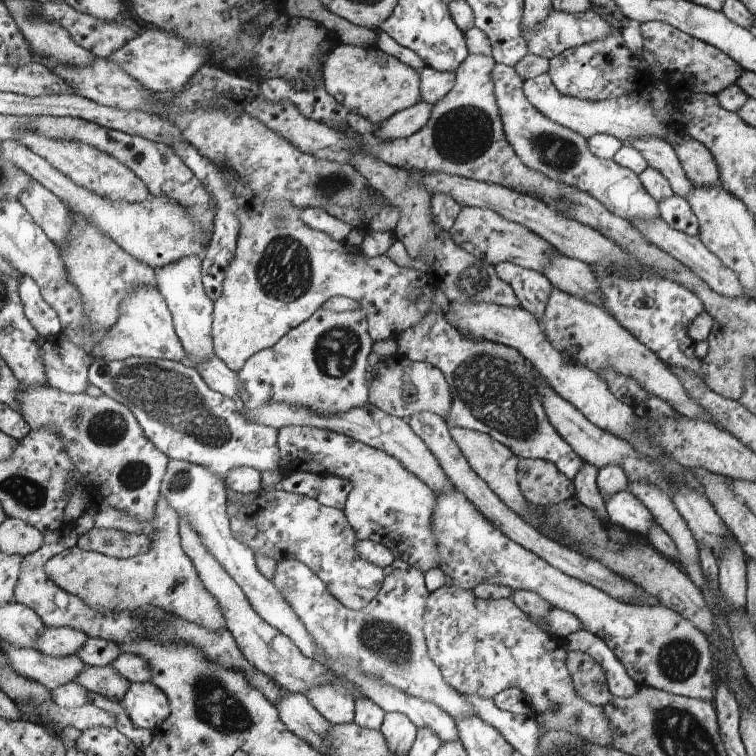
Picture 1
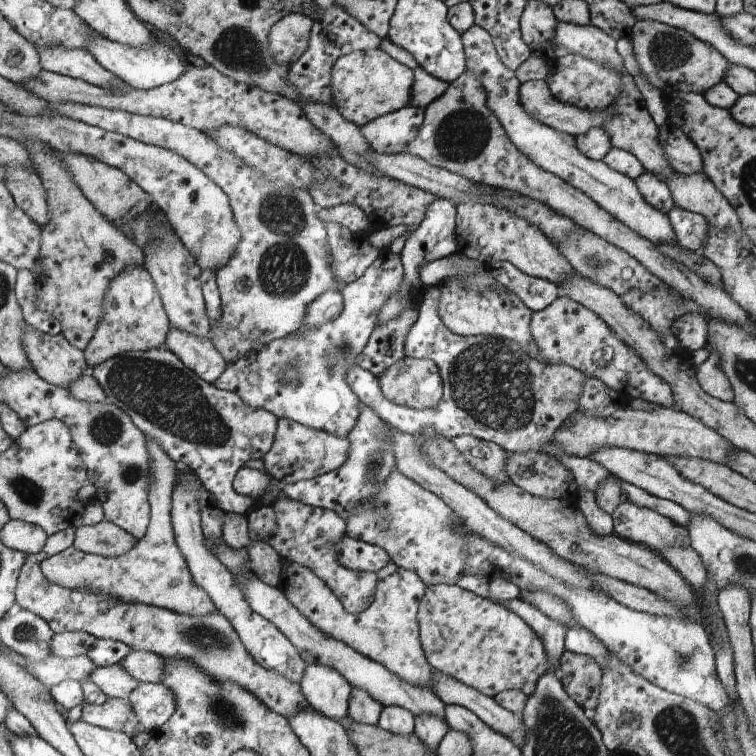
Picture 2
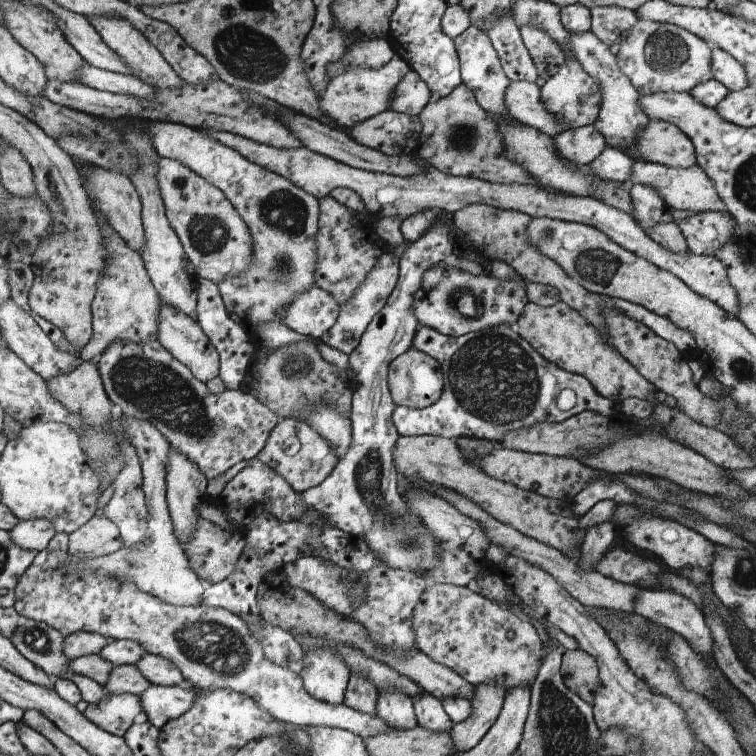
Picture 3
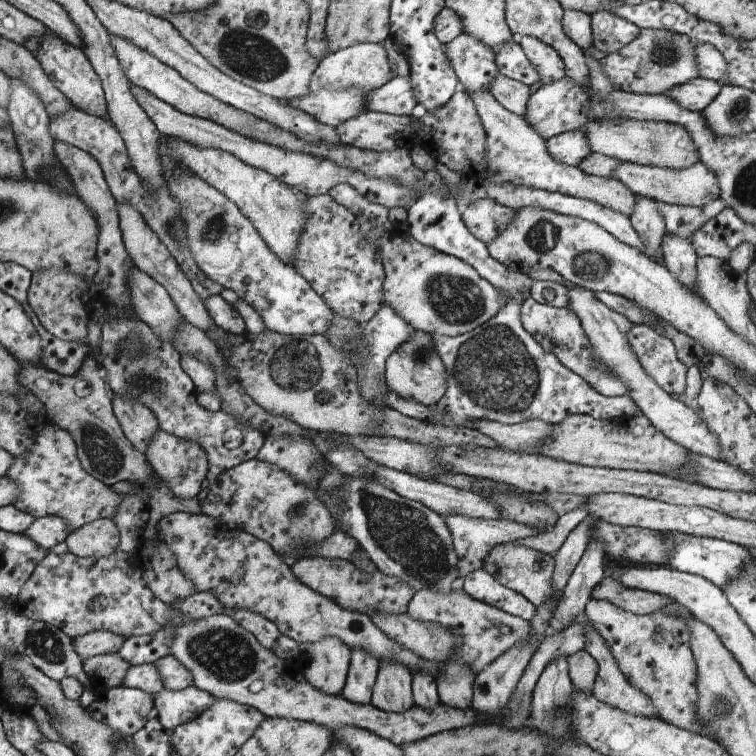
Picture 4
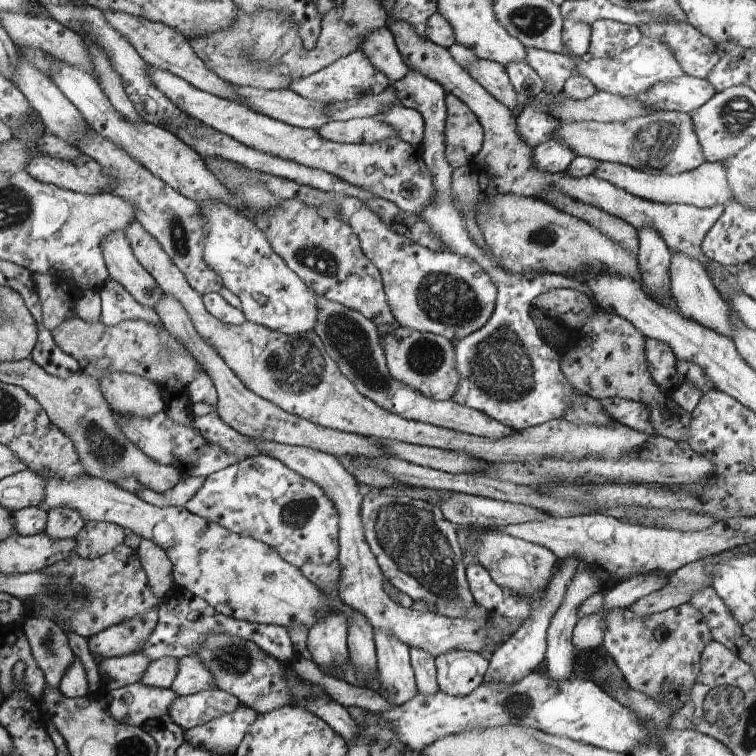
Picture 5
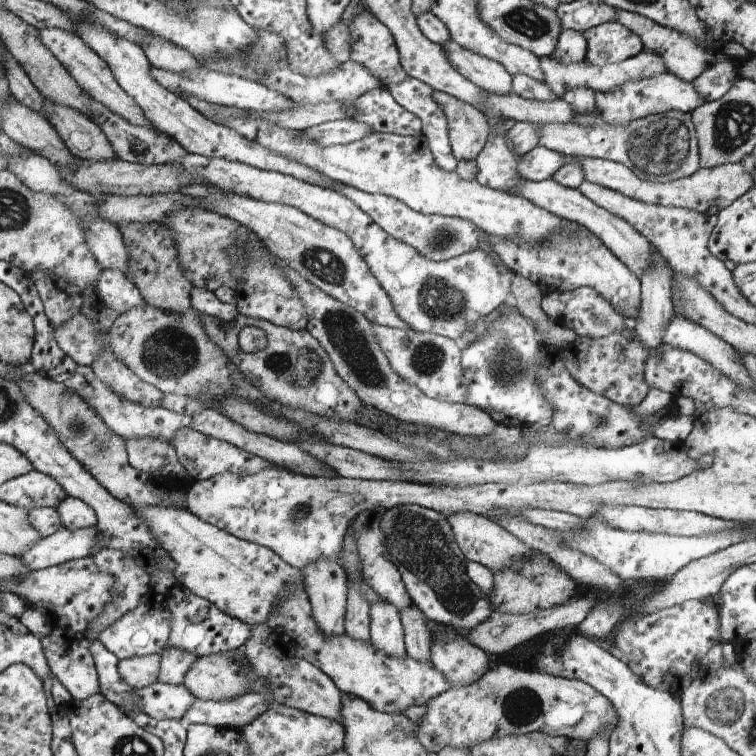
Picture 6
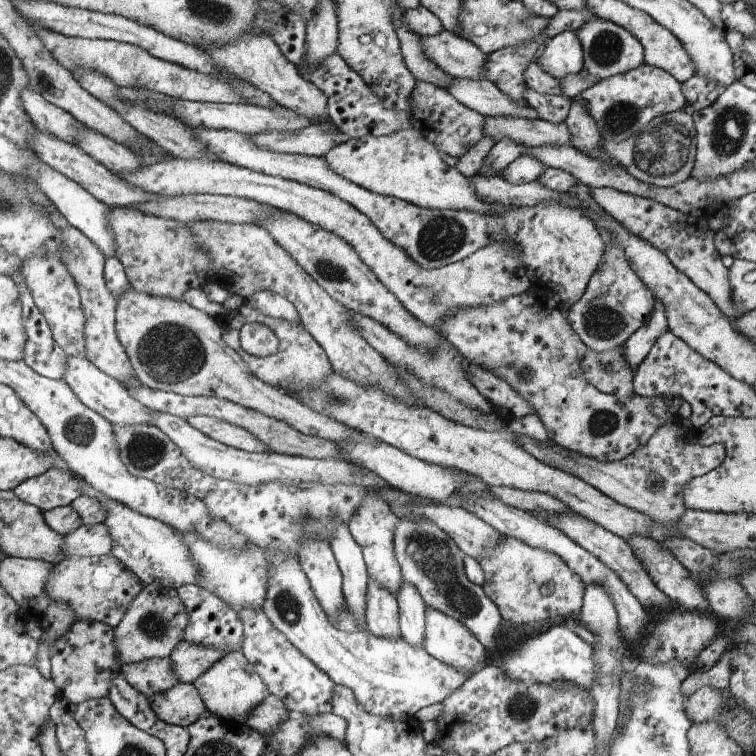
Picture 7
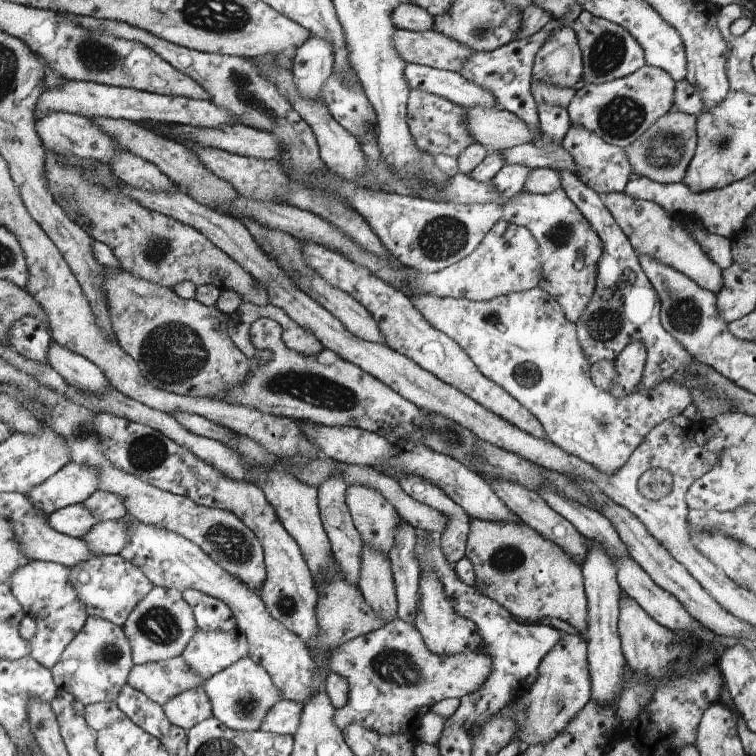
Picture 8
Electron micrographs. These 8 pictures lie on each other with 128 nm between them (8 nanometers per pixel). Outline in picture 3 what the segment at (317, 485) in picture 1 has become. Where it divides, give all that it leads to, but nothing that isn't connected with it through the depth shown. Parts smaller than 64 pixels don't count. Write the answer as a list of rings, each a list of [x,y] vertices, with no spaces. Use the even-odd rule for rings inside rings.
[[[438,214],[438,222],[430,226],[428,234],[422,234],[416,242],[408,244],[408,250],[402,254],[399,263],[398,282],[396,288],[386,302],[386,306],[372,318],[372,322],[366,328],[362,335],[360,344],[348,355],[350,368],[355,372],[355,384],[357,387],[352,392],[352,409],[349,416],[351,422],[352,442],[344,458],[339,459],[330,476],[323,480],[318,486],[301,492],[302,502],[309,508],[316,509],[321,518],[330,524],[330,527],[339,528],[342,532],[363,538],[364,542],[382,558],[382,563],[388,564],[398,570],[414,571],[417,575],[434,570],[438,566],[441,558],[441,543],[430,530],[426,530],[426,524],[418,514],[410,512],[410,506],[405,502],[400,493],[399,483],[400,475],[397,471],[397,465],[393,461],[393,450],[397,446],[397,440],[400,432],[397,430],[395,420],[393,419],[394,410],[397,404],[393,401],[392,392],[389,390],[389,368],[390,363],[398,356],[408,352],[413,347],[414,337],[417,336],[420,324],[414,316],[414,294],[420,290],[422,284],[422,274],[429,270],[432,265],[443,262],[453,252],[454,240],[450,234],[448,220],[442,220]]]

